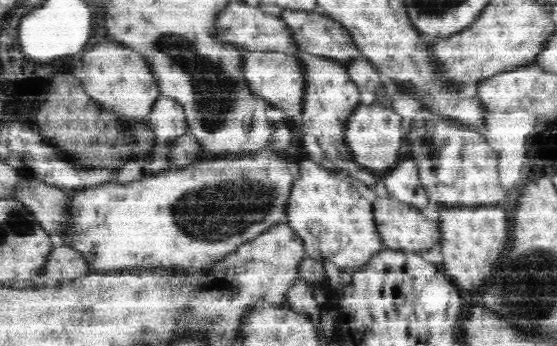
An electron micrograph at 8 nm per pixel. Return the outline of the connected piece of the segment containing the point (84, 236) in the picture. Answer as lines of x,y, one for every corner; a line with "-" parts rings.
265,147
259,151
247,151
247,153
235,153
229,159
213,159
209,163
197,163
191,169
181,169
181,171
169,171
169,173
161,173
145,179
141,182
134,182
128,185
106,184
100,187
88,188
87,190
76,191
76,199
74,200
73,210
73,228
74,231
68,234
63,244
69,244
83,255
87,256
93,264
91,271
100,272
112,270
113,268
132,268
143,264
177,264
189,272
198,272
199,268
206,268
213,260
216,260
221,254
231,251
245,241
254,239
257,235
264,233
270,227
281,222
287,222
287,213
290,209
290,198
294,191
294,186
299,179
298,170
293,169
296,165
291,165
291,155
287,149
279,149
279,147

